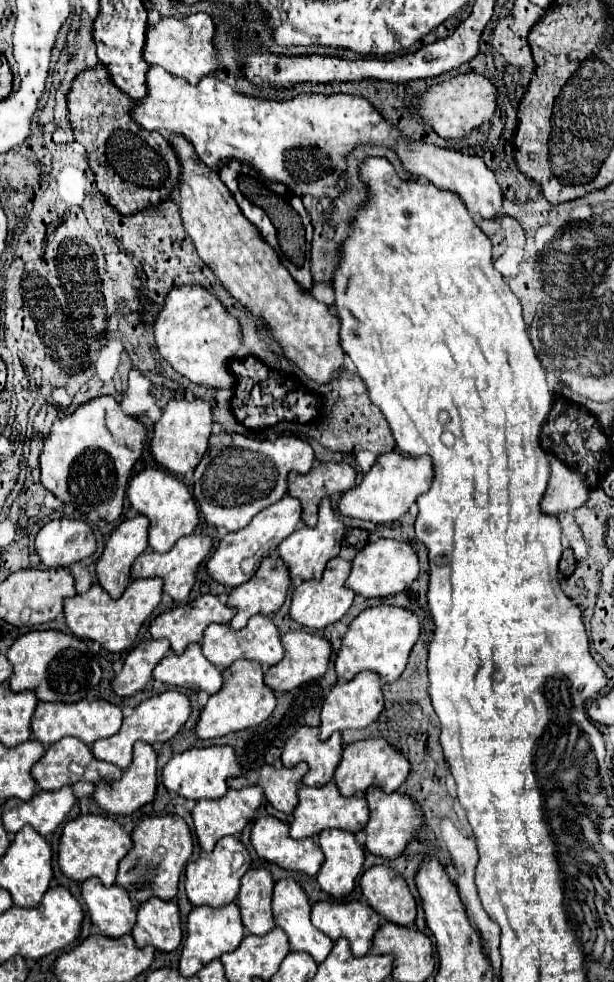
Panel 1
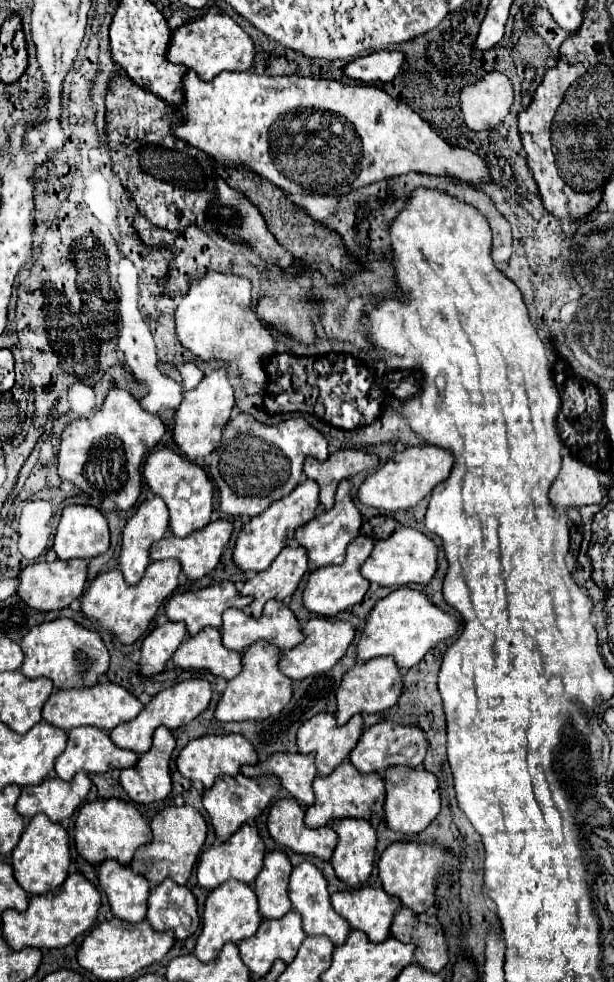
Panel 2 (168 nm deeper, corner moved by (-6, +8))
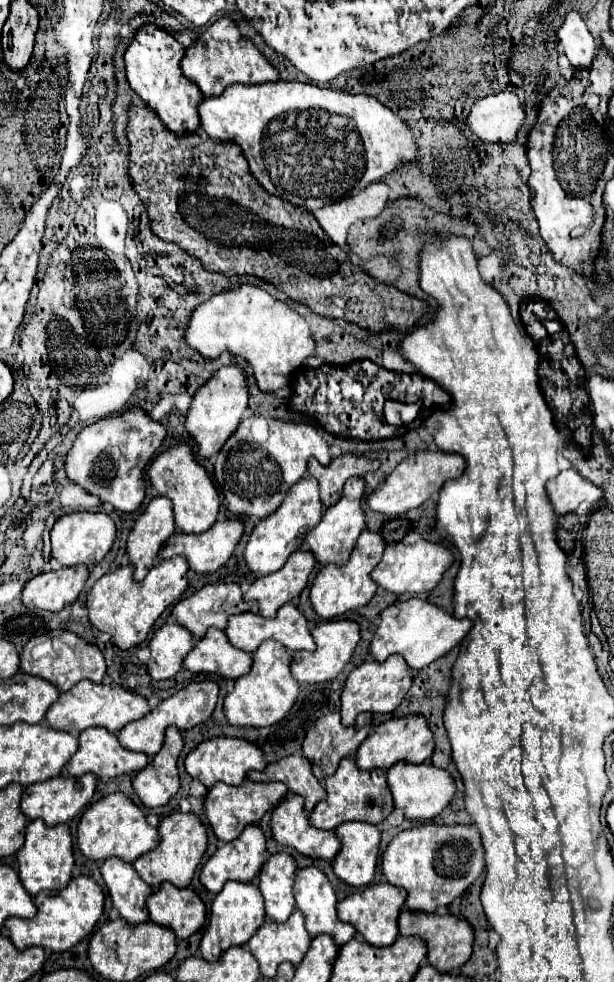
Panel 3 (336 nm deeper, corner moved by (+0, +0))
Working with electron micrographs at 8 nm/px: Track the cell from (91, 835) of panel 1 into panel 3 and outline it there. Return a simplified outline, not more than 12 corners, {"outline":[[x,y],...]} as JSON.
{"outline":[[115,792],[79,822],[91,860],[133,862],[159,844],[141,808]]}

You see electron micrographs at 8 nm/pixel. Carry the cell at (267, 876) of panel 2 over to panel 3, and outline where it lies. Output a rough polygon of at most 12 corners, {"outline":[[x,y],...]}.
{"outline":[[273,854],[259,874],[267,918],[285,922],[295,910],[297,862]]}

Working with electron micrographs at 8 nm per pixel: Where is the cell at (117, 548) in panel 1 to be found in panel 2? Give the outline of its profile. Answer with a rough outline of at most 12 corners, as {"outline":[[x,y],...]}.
{"outline":[[155,496],[123,528],[119,568],[137,584],[149,548],[169,526],[169,510]]}

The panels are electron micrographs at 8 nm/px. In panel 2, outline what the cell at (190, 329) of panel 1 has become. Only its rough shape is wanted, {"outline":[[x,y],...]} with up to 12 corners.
{"outline":[[209,270],[175,308],[181,346],[265,384],[251,282]]}

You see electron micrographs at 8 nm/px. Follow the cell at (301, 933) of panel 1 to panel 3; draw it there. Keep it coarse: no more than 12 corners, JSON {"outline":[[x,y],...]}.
{"outline":[[315,866],[297,870],[295,900],[307,932],[343,946],[355,928],[337,916],[337,894]]}

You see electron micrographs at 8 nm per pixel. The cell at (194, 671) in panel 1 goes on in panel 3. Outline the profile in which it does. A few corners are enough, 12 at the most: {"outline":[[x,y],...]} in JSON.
{"outline":[[209,628],[183,662],[191,672],[233,680],[251,670],[251,654]]}

